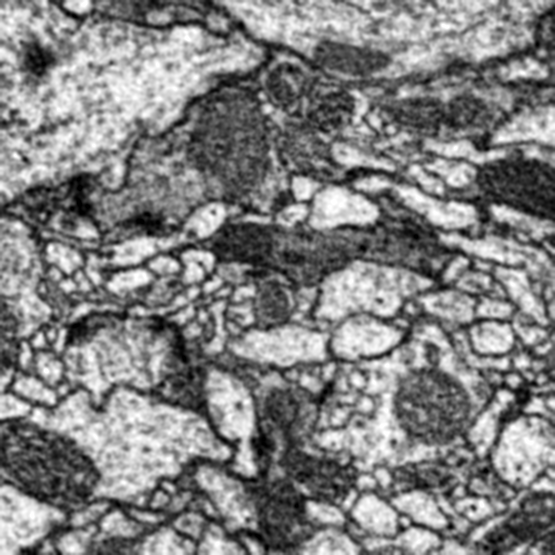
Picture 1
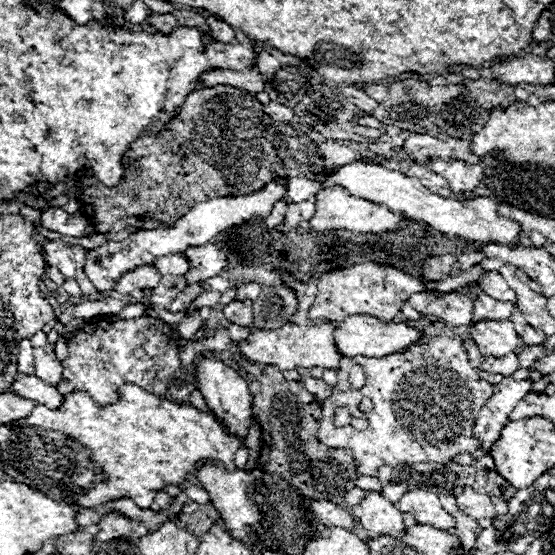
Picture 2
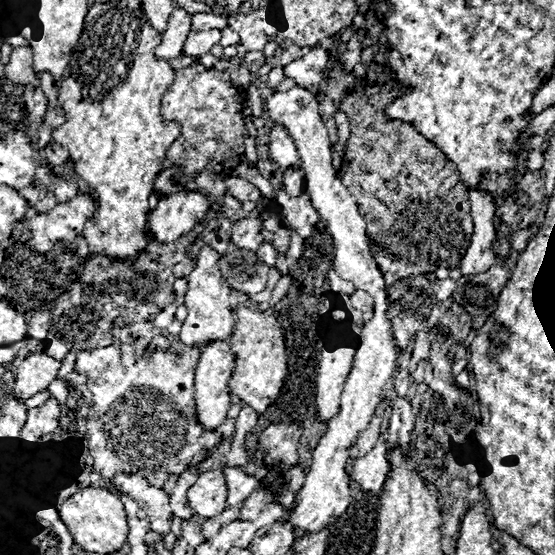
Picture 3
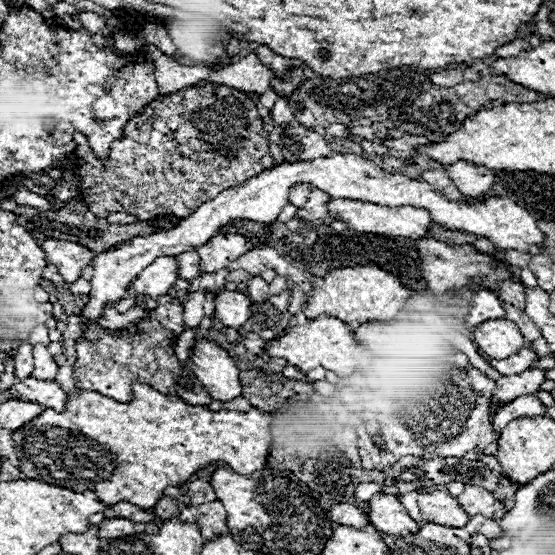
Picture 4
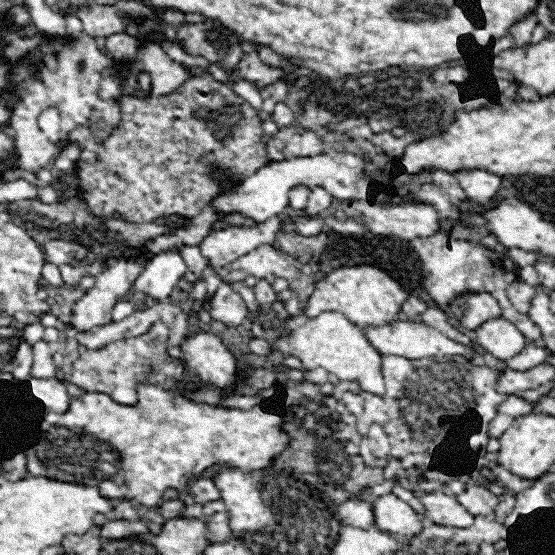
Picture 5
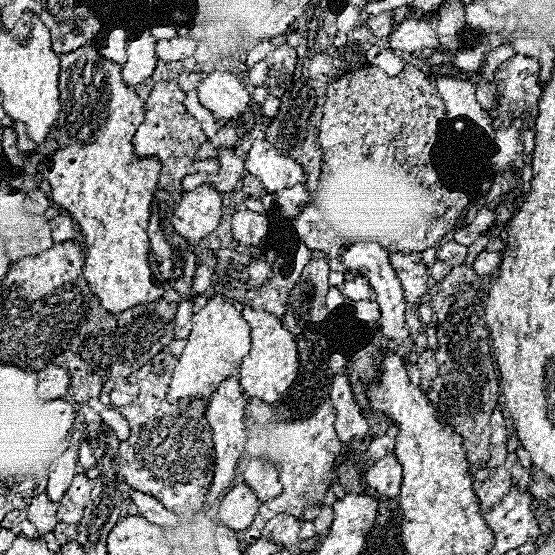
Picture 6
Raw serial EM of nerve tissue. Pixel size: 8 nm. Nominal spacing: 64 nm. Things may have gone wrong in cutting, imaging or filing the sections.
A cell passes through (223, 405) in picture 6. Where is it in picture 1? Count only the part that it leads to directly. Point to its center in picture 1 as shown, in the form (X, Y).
(359, 336)

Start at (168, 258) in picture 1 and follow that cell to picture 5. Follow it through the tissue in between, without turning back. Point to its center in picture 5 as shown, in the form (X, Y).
(197, 264)

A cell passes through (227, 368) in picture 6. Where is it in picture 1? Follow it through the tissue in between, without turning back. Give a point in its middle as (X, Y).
(283, 347)

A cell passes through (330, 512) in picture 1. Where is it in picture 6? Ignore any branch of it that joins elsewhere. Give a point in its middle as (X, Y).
(52, 383)

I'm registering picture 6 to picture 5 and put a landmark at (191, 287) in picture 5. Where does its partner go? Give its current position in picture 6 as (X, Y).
(260, 192)

